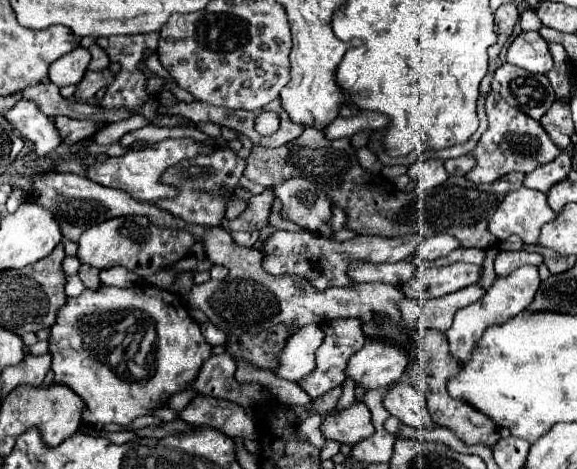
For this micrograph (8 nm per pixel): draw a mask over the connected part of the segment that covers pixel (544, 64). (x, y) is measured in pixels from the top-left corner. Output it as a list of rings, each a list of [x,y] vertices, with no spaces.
[[[522,31],[508,47],[506,61],[530,73],[548,73],[554,67],[548,43],[536,31]]]

